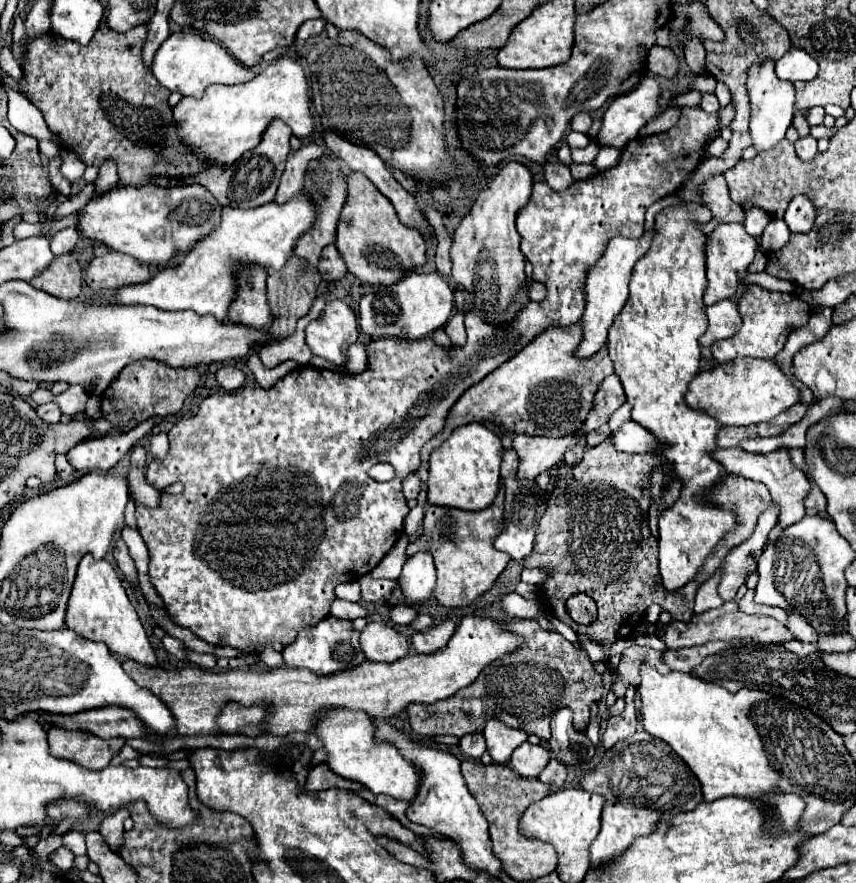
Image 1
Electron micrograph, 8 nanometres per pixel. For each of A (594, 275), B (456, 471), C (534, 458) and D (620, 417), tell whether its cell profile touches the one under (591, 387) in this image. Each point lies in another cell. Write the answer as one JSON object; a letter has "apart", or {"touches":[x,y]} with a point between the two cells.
{"A":{"touches":[580,342]},"B":{"touches":[455,429]},"C":{"touches":[544,436]},"D":"apart"}

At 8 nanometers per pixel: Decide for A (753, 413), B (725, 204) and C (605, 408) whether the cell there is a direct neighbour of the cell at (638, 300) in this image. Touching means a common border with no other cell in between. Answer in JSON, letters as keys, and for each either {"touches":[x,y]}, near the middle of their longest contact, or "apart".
{"A":{"touches":[698,409]},"B":{"touches":[706,222]},"C":{"touches":[621,385]}}

